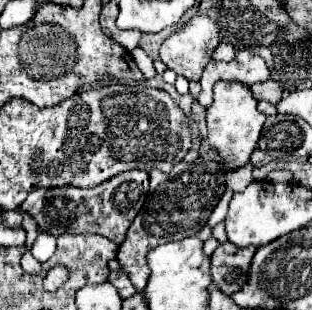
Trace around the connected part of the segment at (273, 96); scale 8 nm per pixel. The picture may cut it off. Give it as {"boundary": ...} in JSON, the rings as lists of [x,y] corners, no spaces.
{"boundary":[[[265,80],[265,82],[259,82],[259,84],[253,84],[253,86],[249,86],[251,88],[251,92],[253,92],[253,96],[257,98],[257,100],[267,100],[269,104],[277,104],[279,100],[281,100],[281,86],[279,84],[275,84],[273,80]]]}

